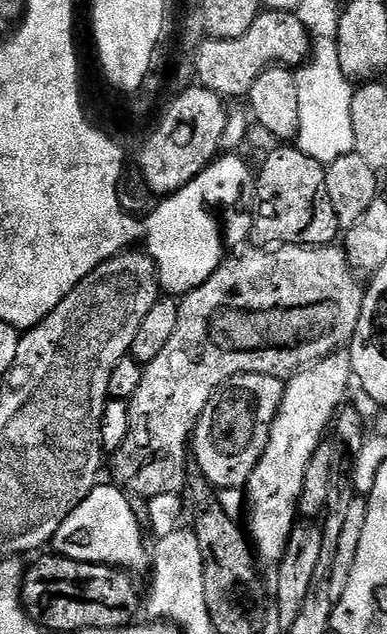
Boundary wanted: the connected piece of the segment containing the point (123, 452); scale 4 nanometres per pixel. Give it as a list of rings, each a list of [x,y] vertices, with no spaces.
[[[340,244],[248,248],[242,253],[230,252],[222,261],[221,266],[202,285],[195,287],[180,298],[179,320],[175,323],[175,332],[171,334],[171,343],[167,343],[167,347],[163,347],[163,351],[159,351],[159,355],[155,355],[155,359],[150,365],[144,366],[143,383],[139,383],[139,391],[135,391],[135,395],[128,400],[131,411],[131,431],[127,431],[127,439],[123,442],[123,447],[119,447],[119,451],[111,454],[111,461],[113,461],[111,481],[112,484],[120,487],[126,494],[132,495],[134,498],[148,499],[157,495],[180,494],[182,492],[185,487],[185,467],[191,460],[191,438],[193,430],[197,428],[197,420],[203,415],[211,395],[215,395],[218,389],[230,379],[244,373],[262,373],[288,379],[294,373],[298,373],[300,369],[305,369],[317,361],[322,361],[324,357],[330,357],[333,353],[344,350],[353,340],[355,327],[359,323],[359,315],[363,311],[366,286],[363,281],[361,285],[360,279],[357,278],[360,277],[358,270],[353,268],[353,264]]]

